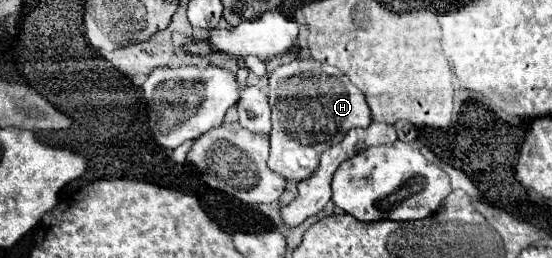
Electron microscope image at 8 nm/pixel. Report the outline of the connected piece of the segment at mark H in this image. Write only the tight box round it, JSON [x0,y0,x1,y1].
[269,60,371,182]

